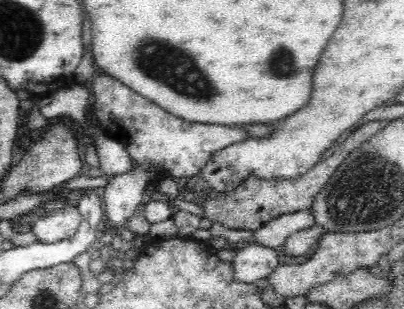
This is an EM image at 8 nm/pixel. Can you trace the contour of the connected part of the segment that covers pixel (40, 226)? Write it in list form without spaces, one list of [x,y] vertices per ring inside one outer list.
[[[66,206],[56,213],[45,215],[31,225],[38,242],[50,244],[74,237],[82,225],[82,214],[77,207]]]

